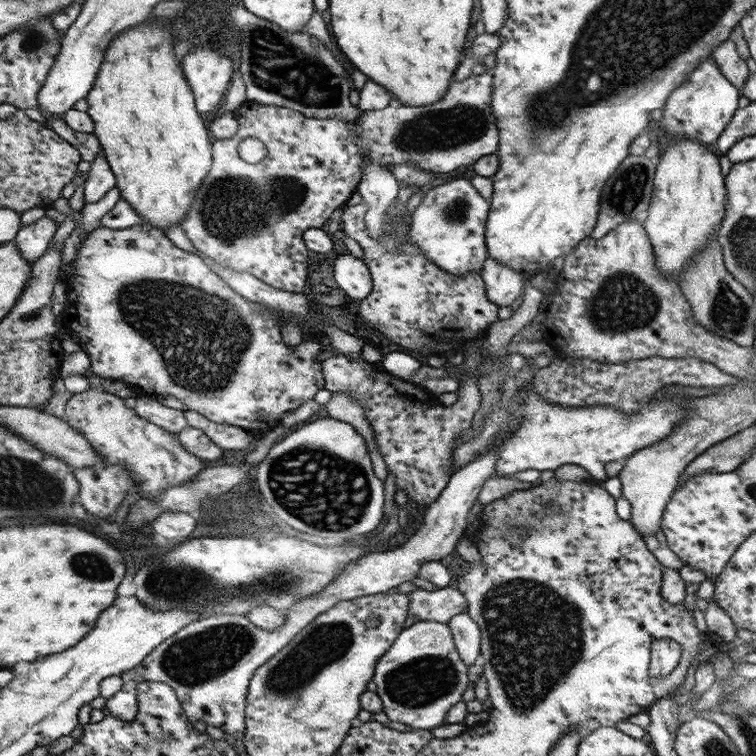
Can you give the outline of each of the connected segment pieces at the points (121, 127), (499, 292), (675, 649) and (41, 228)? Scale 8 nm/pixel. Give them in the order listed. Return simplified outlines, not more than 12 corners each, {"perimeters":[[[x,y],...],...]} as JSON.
{"perimeters":[[[166,20],[110,42],[88,94],[122,198],[181,226],[212,144]],[[488,256],[481,270],[488,300],[510,306],[524,280]],[[678,642],[651,643],[650,677],[670,674],[682,657]],[[50,215],[22,226],[14,239],[32,264],[50,248],[58,228]]]}

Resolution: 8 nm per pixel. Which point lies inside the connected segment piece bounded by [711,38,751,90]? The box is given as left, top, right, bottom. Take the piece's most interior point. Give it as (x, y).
(732, 66)

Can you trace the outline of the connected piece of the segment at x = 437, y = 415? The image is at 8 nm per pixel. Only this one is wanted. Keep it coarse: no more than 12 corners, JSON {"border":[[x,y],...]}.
{"border":[[362,355],[324,360],[350,391],[387,474],[430,506],[454,473],[456,437],[482,404],[478,378],[444,406]]}

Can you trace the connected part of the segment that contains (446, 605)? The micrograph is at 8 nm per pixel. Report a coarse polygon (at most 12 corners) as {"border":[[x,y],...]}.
{"border":[[458,588],[419,589],[407,596],[408,616],[447,624],[467,613]]}

